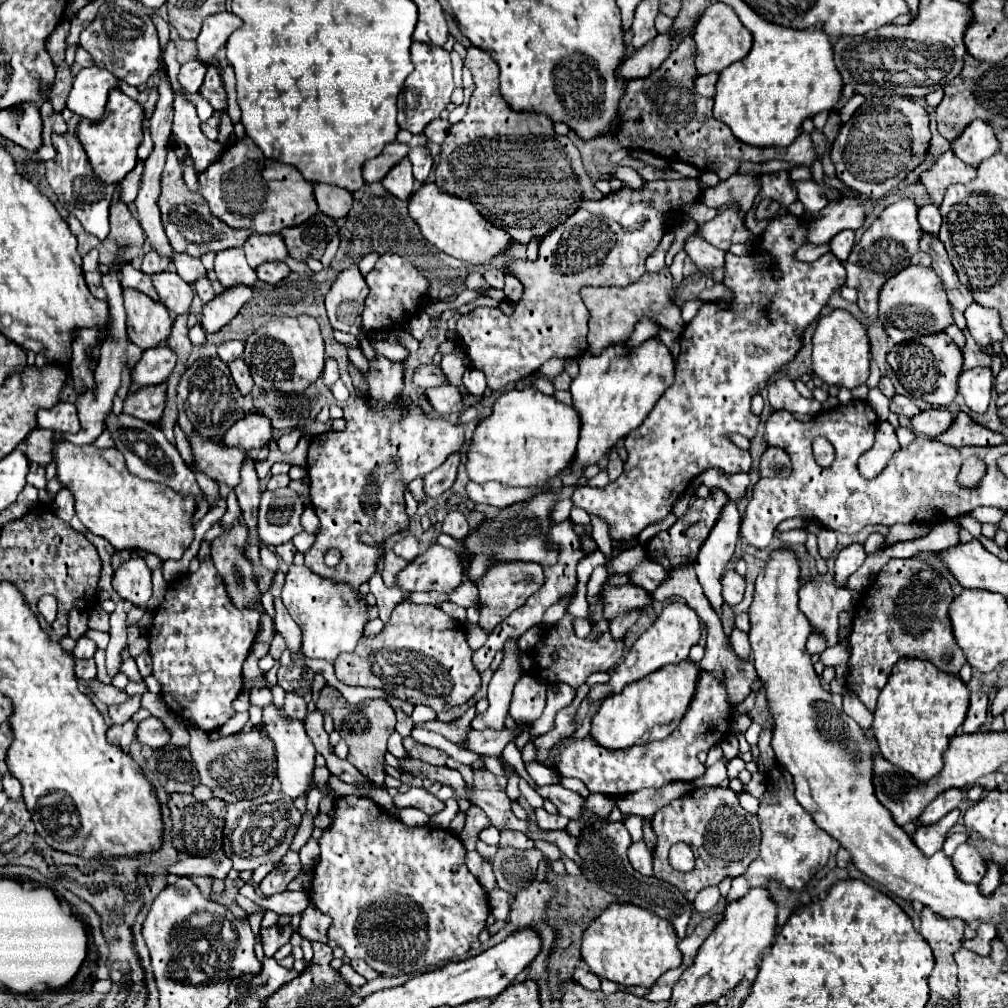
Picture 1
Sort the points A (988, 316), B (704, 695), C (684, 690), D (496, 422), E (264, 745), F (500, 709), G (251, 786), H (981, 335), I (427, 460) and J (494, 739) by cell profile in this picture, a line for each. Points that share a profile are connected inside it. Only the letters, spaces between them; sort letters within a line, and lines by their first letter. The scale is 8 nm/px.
A H
B
C
D
E G
F
I
J

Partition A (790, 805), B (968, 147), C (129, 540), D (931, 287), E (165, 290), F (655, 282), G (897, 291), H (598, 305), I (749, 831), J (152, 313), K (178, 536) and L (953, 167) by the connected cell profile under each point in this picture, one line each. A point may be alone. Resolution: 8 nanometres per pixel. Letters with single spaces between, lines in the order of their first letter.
A
B
C K
D G
E
F H
I
J
L

